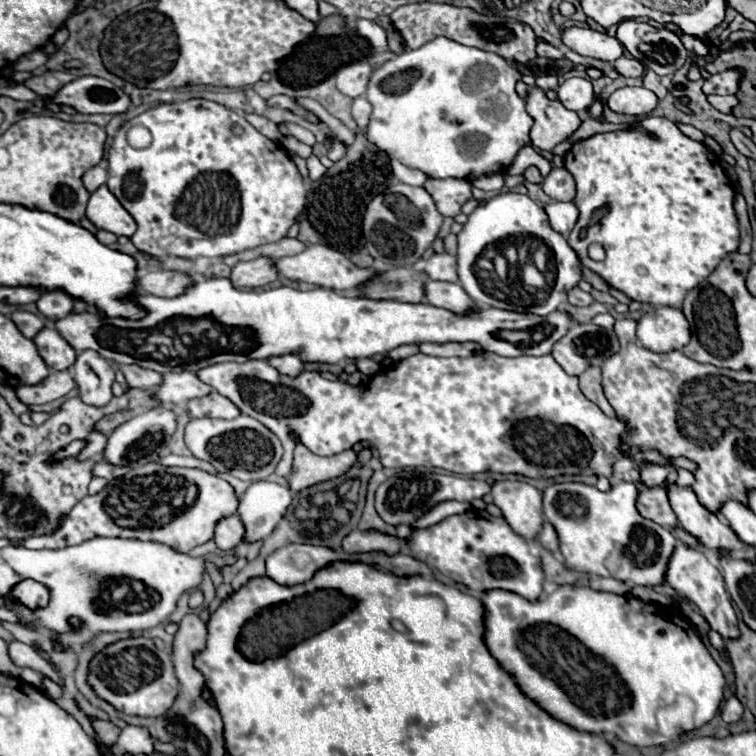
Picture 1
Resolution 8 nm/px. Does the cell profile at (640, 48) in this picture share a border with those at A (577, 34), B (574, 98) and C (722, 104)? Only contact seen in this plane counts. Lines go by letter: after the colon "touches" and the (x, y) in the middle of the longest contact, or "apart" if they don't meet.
A: touches (621, 44)
B: apart
C: apart

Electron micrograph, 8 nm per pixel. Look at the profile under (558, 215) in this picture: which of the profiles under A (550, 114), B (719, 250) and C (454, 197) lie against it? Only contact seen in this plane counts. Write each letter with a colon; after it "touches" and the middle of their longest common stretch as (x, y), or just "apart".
A: apart
B: touches (577, 217)
C: apart

